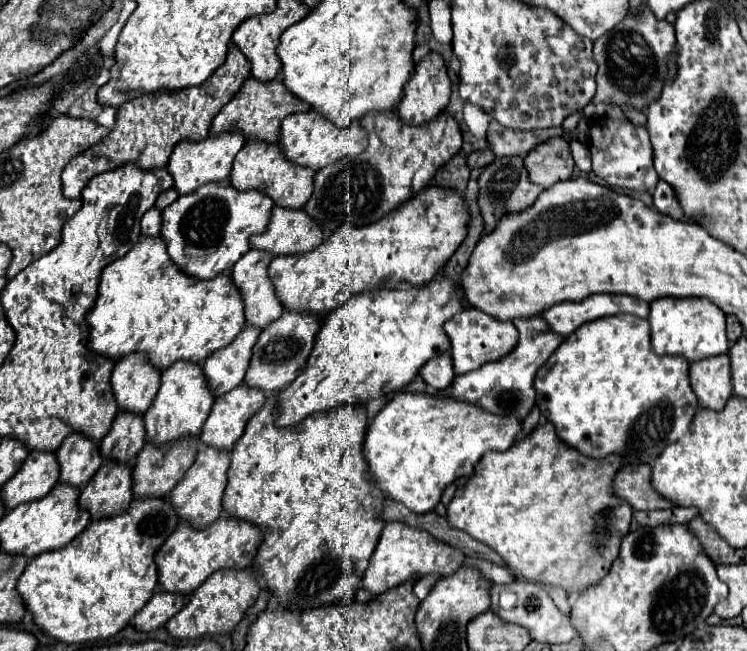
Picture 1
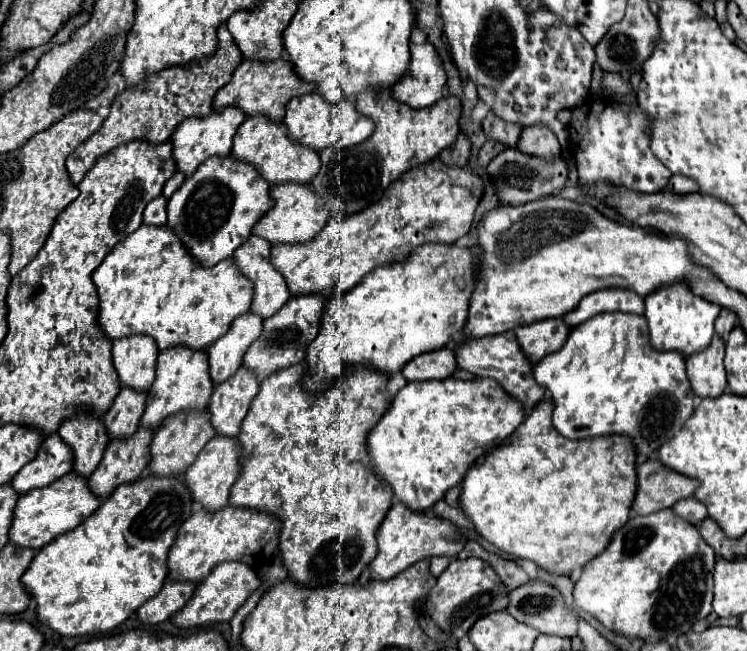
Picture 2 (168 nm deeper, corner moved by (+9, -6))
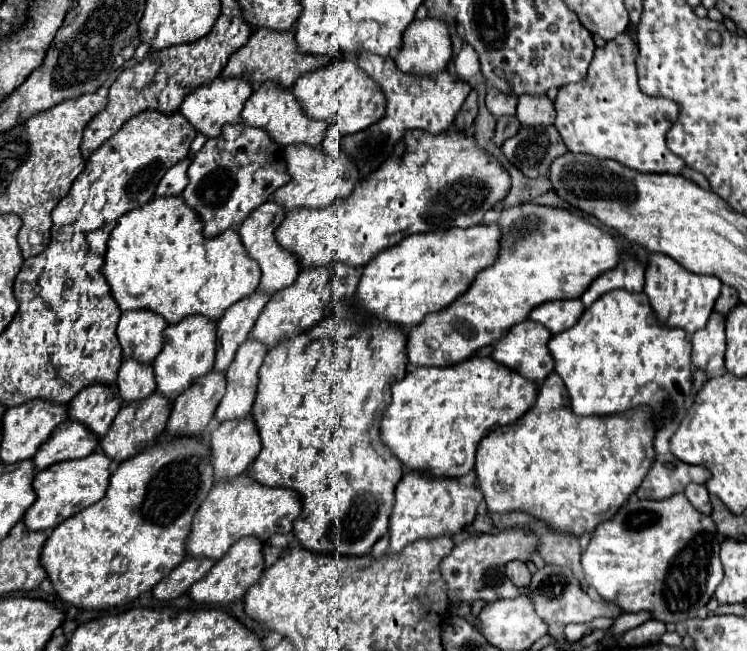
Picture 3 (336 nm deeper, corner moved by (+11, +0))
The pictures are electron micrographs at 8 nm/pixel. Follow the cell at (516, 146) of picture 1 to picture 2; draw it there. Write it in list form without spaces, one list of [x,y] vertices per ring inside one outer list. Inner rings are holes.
[[[492,111],[484,117],[482,127],[486,131],[486,135],[490,135],[492,139],[502,141],[508,147],[516,147],[518,143],[518,135],[522,131],[522,127],[518,127],[518,123],[508,123],[504,119],[500,119],[498,115],[494,115]]]

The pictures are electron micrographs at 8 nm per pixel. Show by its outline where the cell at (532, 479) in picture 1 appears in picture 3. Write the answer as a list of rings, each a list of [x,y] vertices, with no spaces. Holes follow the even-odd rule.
[[[550,373],[538,389],[534,407],[524,413],[520,421],[498,427],[490,431],[484,441],[480,441],[474,471],[478,489],[482,491],[490,513],[522,511],[548,523],[548,527],[560,535],[582,537],[584,533],[592,533],[602,521],[612,519],[628,497],[640,487],[654,459],[654,425],[648,421],[648,409],[638,407],[608,417],[578,417],[568,405],[570,399],[562,379],[556,373]]]

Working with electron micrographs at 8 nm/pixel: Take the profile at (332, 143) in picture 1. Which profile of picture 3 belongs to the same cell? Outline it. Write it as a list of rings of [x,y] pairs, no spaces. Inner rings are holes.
[[[346,59],[336,61],[324,69],[306,73],[296,81],[292,93],[306,117],[314,121],[326,121],[328,125],[338,125],[342,135],[368,129],[370,125],[380,121],[380,117],[384,117],[384,109],[386,109],[384,95],[372,83],[372,79],[368,79],[354,61],[346,61]]]

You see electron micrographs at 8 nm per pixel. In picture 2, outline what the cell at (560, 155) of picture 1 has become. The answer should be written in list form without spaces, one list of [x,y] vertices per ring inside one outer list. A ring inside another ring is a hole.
[[[542,123],[536,125],[528,125],[522,127],[518,145],[516,145],[522,153],[528,155],[544,155],[544,157],[554,157],[560,153],[560,143],[556,139],[556,135],[552,133],[552,129],[548,129]]]

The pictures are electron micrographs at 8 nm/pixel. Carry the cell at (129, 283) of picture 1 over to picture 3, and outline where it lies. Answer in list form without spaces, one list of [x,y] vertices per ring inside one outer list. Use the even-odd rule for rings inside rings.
[[[154,197],[150,203],[142,205],[142,209],[134,209],[120,217],[108,239],[102,275],[106,277],[110,293],[122,313],[148,309],[164,317],[168,325],[180,323],[190,315],[202,315],[210,317],[210,321],[218,321],[230,305],[254,293],[260,283],[260,267],[246,255],[238,233],[226,231],[214,239],[204,239],[200,219],[180,197]]]

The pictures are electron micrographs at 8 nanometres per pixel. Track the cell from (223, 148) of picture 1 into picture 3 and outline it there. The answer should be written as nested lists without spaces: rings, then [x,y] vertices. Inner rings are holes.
[[[218,77],[216,81],[212,81],[212,85],[202,85],[194,93],[190,93],[180,107],[180,113],[196,129],[196,133],[204,135],[206,139],[212,139],[222,133],[224,125],[240,123],[240,111],[244,107],[244,101],[250,97],[250,93],[252,93],[252,85],[248,81]]]

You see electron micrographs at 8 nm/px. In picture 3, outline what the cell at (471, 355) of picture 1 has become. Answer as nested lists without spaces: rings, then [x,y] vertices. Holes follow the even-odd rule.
[[[524,321],[514,325],[494,343],[490,357],[512,371],[518,371],[522,377],[542,383],[554,371],[554,361],[546,349],[550,337],[552,335],[542,325]]]

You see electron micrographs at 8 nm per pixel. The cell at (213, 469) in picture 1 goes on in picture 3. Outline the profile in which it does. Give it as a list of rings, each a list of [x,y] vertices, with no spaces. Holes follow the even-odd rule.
[[[252,417],[224,421],[210,433],[210,461],[216,481],[230,481],[246,473],[260,449],[260,437]]]

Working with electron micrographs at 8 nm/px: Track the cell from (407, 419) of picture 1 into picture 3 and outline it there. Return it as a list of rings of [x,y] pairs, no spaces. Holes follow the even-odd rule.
[[[470,357],[452,367],[416,367],[392,385],[392,403],[380,425],[382,443],[400,459],[404,471],[458,479],[472,471],[476,447],[488,429],[518,421],[536,401],[536,383],[520,377],[490,357]]]

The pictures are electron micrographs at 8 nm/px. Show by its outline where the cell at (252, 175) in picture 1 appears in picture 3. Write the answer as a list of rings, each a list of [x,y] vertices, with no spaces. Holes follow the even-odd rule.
[[[274,83],[260,85],[260,89],[252,91],[252,95],[248,97],[248,101],[242,109],[242,125],[264,129],[268,133],[268,137],[272,137],[272,141],[280,149],[286,149],[290,145],[316,147],[316,145],[322,143],[322,137],[324,137],[326,127],[328,127],[324,121],[310,121],[302,113],[302,109],[300,109],[298,101],[294,99],[294,95],[290,91],[278,89]]]

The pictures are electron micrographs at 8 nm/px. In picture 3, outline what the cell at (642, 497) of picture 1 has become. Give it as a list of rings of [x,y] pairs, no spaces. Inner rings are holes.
[[[672,453],[656,455],[648,475],[638,487],[638,499],[660,501],[674,493],[682,493],[688,483],[704,483],[710,477],[710,471],[700,465],[686,465],[676,459]]]

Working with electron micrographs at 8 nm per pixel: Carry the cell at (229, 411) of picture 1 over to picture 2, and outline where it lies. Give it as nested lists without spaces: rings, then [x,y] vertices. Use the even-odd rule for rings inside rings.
[[[242,365],[230,379],[214,387],[208,409],[218,435],[232,437],[240,433],[240,425],[258,393],[258,387],[258,377],[254,377],[246,365]]]

